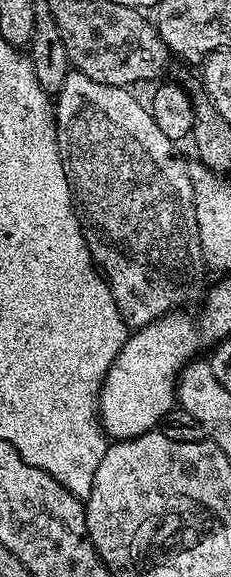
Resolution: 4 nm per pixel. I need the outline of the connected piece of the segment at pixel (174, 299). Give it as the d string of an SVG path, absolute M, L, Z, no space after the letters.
M72 69L65 77L65 85L61 85L58 95L53 99L53 118L55 121L55 136L59 146L59 156L65 169L67 178L67 189L73 200L74 210L77 212L79 224L83 227L83 236L87 242L87 248L92 260L107 281L107 287L111 291L113 301L119 310L119 316L123 318L128 328L138 329L149 325L162 315L178 312L186 303L198 304L204 298L205 286L203 287L203 250L199 240L197 229L197 217L195 216L195 198L193 197L193 185L187 172L188 160L183 160L175 152L176 144L157 126L153 121L150 110L143 107L131 96L132 92L125 87L114 87L113 85L101 85L101 81L93 81L93 77L85 77L85 73Z

